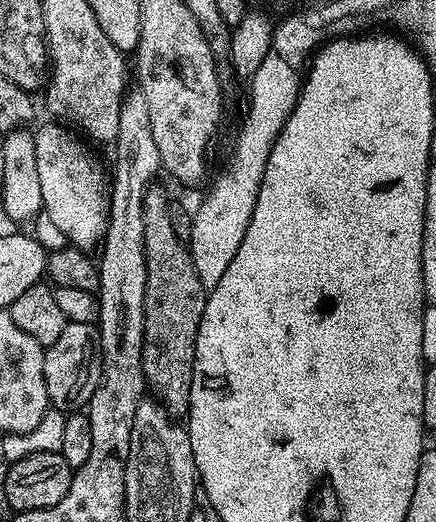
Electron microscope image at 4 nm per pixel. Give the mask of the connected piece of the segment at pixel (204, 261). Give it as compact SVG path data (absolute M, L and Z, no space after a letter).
M271 51L255 75L247 81L247 87L249 110L237 135L233 162L226 167L225 177L218 179L213 190L202 199L201 206L197 210L194 208L191 213L193 226L187 244L199 283L203 283L206 291L216 287L213 281L218 284L217 277L223 279L223 271L227 271L231 259L235 259L235 251L239 251L239 243L243 243L243 235L247 235L247 223L251 223L251 215L255 211L271 147L295 107L301 81L298 70L282 59L280 53Z

